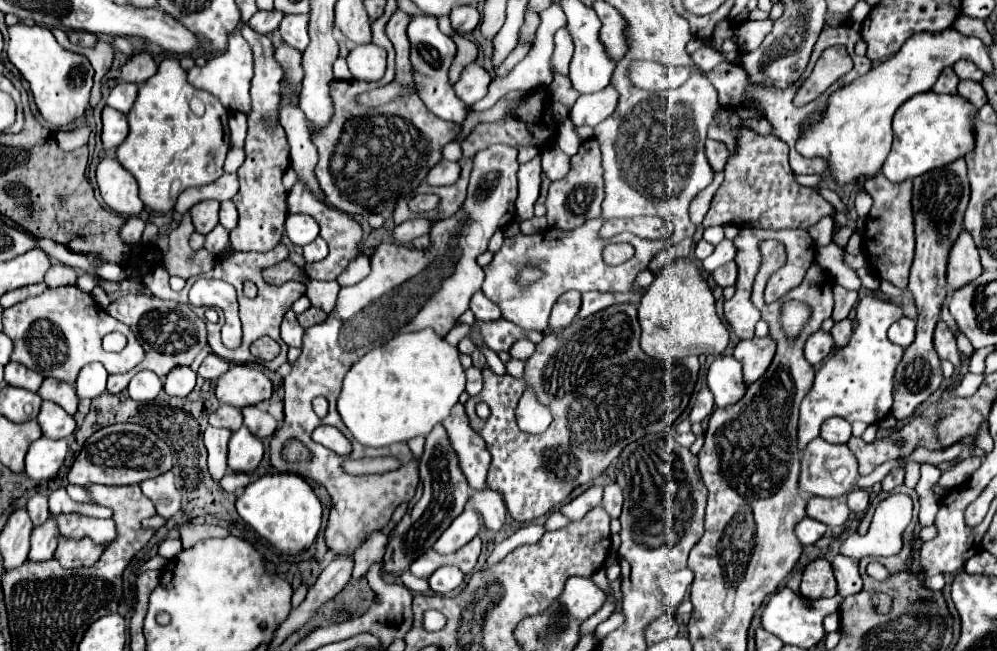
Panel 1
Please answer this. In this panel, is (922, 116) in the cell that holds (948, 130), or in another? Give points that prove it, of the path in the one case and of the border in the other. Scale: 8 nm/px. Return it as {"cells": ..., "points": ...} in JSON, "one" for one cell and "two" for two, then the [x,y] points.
{"cells":"one","points":[[929,133]]}

